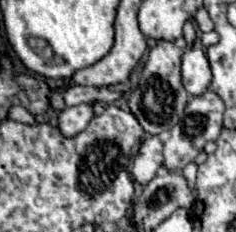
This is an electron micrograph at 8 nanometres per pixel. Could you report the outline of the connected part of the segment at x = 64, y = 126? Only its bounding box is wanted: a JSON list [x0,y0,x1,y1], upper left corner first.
[59,105,93,137]

